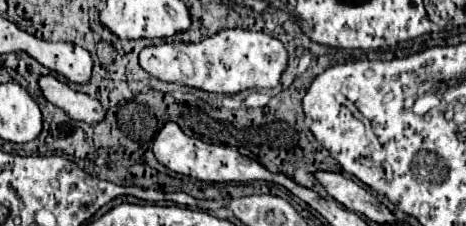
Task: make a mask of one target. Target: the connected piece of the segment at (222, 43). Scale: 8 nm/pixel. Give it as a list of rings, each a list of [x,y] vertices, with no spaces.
[[[223,29],[217,35],[197,43],[161,43],[145,47],[139,53],[141,67],[165,83],[181,83],[207,93],[241,93],[245,89],[273,89],[279,85],[289,63],[287,47],[273,35],[249,29]]]

